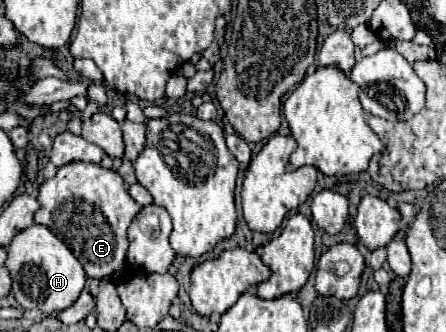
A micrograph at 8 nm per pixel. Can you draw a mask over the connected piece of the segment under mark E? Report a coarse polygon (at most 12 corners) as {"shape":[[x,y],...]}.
{"shape":[[62,165],[34,221],[90,279],[124,267],[140,207],[118,171]]}

